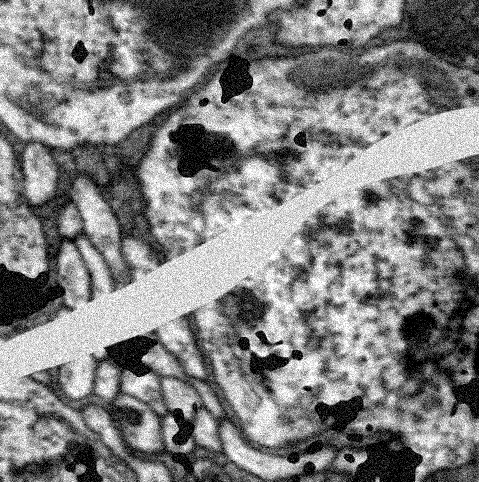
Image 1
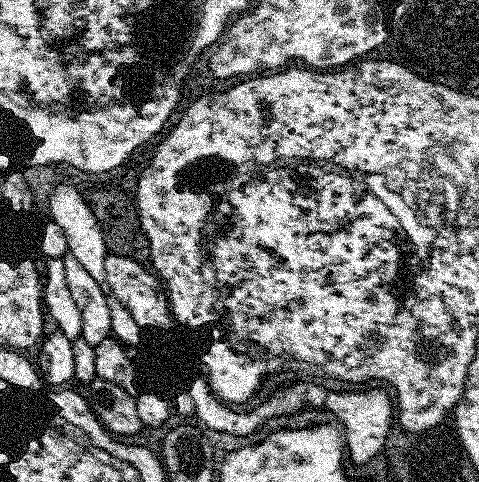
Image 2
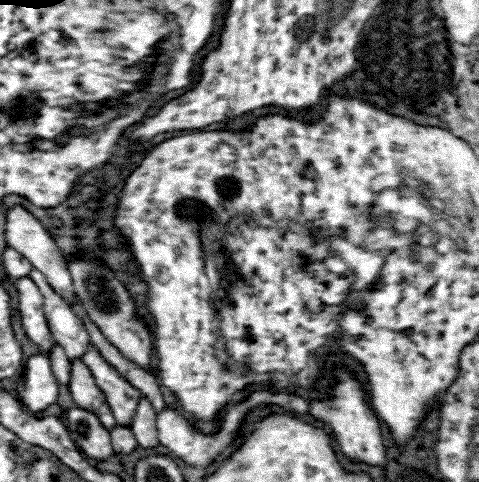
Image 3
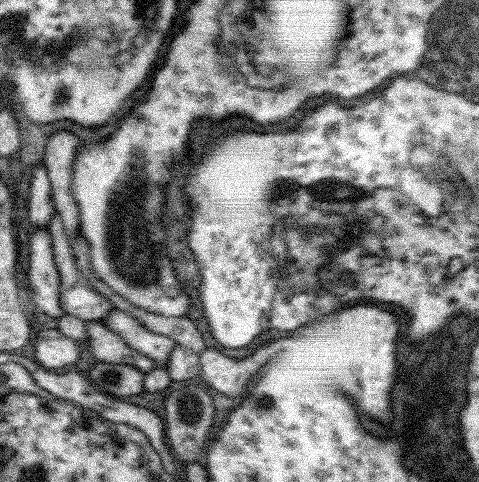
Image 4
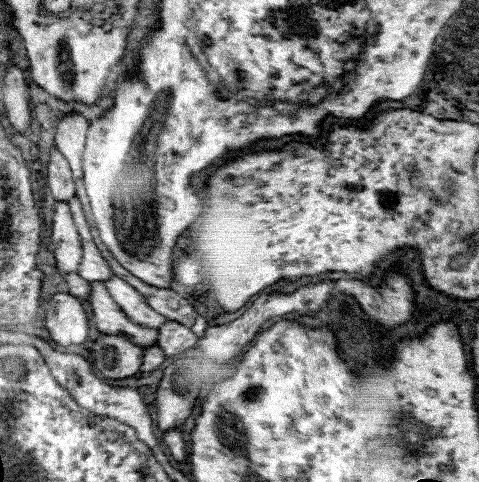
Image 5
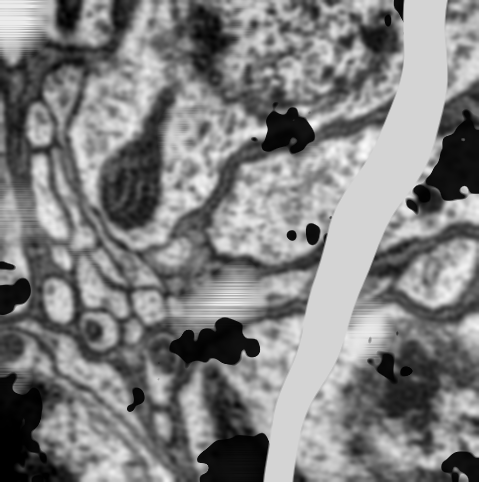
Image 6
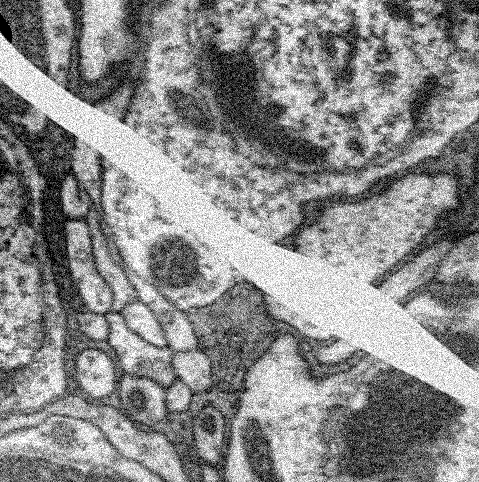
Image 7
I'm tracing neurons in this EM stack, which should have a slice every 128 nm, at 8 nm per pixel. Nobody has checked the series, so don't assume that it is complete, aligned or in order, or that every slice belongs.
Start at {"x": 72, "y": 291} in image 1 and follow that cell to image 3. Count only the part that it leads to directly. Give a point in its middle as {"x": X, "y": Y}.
{"x": 32, "y": 310}

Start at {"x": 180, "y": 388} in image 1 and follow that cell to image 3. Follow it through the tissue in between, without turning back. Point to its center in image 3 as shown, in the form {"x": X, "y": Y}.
{"x": 124, "y": 401}

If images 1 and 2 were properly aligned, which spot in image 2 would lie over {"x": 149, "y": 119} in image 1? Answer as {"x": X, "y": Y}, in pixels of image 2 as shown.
{"x": 133, "y": 159}

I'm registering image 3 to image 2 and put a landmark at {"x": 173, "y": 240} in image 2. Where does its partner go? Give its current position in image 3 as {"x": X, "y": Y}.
{"x": 155, "y": 273}

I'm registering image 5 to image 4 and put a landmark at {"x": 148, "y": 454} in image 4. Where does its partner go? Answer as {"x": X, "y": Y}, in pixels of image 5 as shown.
{"x": 139, "y": 453}

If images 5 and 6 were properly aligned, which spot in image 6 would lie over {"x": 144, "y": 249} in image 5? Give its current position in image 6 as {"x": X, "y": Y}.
{"x": 130, "y": 228}

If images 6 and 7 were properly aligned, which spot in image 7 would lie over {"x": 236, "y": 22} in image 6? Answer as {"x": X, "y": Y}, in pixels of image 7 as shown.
{"x": 266, "y": 66}

